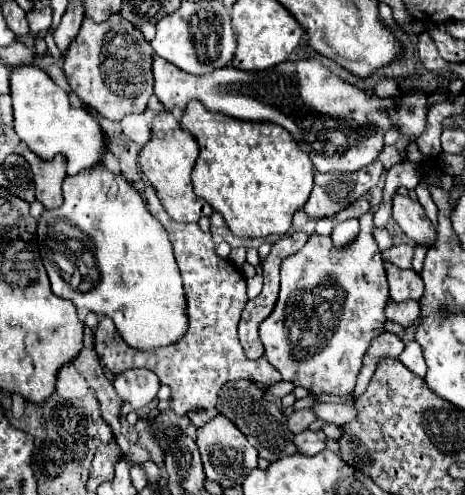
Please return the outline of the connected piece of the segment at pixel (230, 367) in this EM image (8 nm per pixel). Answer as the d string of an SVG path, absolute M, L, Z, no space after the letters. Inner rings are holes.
M151 184L145 186L143 196L147 200L149 212L163 224L173 244L175 260L185 282L191 322L187 334L177 344L141 352L129 348L129 344L125 344L125 340L115 330L113 320L103 316L95 332L95 352L99 354L103 364L113 374L121 374L131 368L149 368L151 372L155 372L159 382L171 388L171 396L169 396L171 410L179 416L185 416L193 406L215 408L217 392L229 380L249 378L257 384L267 384L267 386L281 382L281 374L265 358L249 360L241 348L237 336L237 324L247 304L245 278L241 270L229 264L229 260L223 260L215 254L215 242L211 234L201 232L199 224L177 224L175 220L169 220L169 214L163 210L155 194L155 188Z

